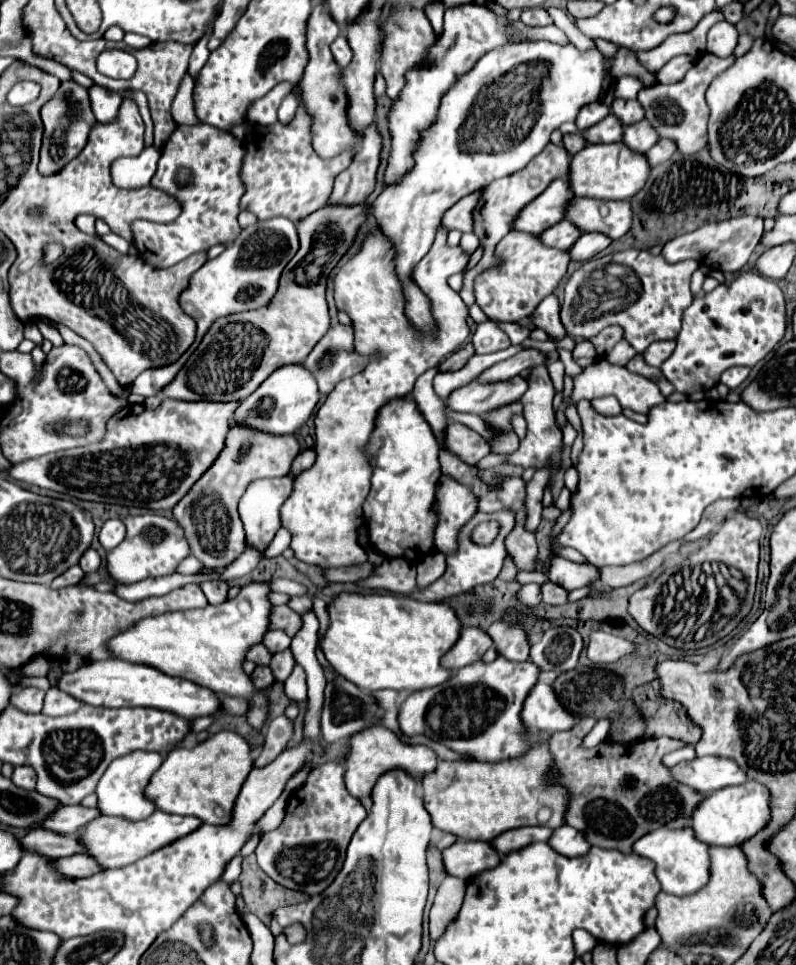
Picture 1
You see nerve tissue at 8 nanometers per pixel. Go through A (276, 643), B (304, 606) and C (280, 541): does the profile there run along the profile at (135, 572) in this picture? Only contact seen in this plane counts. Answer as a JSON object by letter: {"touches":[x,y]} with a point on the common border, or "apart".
{"A":"apart","B":"apart","C":"apart"}

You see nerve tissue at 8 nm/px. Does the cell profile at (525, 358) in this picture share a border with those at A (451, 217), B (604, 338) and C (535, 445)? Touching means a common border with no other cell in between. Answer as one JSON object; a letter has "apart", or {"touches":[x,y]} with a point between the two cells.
{"A":"apart","B":"apart","C":{"touches":[538,366]}}

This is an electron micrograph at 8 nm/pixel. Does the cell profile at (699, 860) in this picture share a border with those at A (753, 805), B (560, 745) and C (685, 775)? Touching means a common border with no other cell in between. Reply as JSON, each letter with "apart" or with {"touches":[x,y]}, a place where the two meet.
{"A":{"touches":[699,838]},"B":{"touches":[655,830]},"C":"apart"}

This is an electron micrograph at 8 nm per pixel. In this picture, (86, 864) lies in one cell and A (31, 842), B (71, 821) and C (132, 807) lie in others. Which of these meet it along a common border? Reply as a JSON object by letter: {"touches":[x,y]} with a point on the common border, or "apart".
{"A":{"touches":[70,856]},"B":"apart","C":"apart"}

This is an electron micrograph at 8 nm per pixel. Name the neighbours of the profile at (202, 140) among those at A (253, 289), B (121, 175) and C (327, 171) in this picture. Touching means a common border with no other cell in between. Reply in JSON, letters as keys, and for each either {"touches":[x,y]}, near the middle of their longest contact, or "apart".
{"A":{"touches":[236,237]},"B":{"touches":[156,167]},"C":{"touches":[241,176]}}

